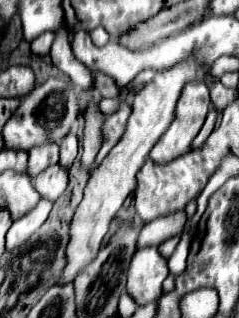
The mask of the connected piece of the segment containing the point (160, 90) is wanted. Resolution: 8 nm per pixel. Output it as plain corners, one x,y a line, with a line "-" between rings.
193,59
185,61
183,65
171,67
167,71
159,71
153,79
153,83
145,85
133,101
133,111
127,123
127,129
119,143
109,151
109,155
103,159
103,163
91,171
89,181
83,191
83,201
79,203
73,219
71,219
71,229
69,229
69,243
65,249
65,259
67,265
63,267
61,275
55,279
55,285
69,285
75,281
75,277
83,271
83,265
89,265
91,259
97,257
103,237
109,231
111,221
115,219
117,211
125,203
125,199
135,191
135,175
143,167
151,147
159,141
159,137
167,131
167,127
173,121
175,113
175,103
181,95
181,89
187,81
203,79
207,73
205,67
197,65

